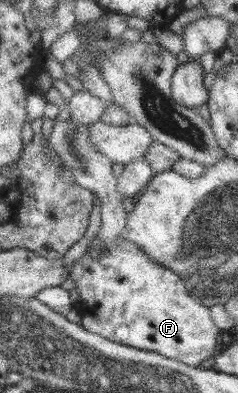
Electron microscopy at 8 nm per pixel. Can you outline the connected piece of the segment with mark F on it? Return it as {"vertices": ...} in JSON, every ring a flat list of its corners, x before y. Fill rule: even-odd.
{"vertices":[[69,117,54,123,48,142,53,151,61,158,62,163,68,169,74,181,93,191,99,196,101,204,101,225,98,234,94,237,87,253,73,263,70,279,76,285,76,292,84,303,82,311,84,316,81,325,92,333,99,333,119,344,126,344,133,348,160,353,160,356,182,361,185,365,200,368,206,362,214,358,218,349,218,335,221,329,216,325,211,314,211,309,204,303,199,303,188,291,187,283,178,273,166,266,154,262,144,250,136,246,134,242,128,242,123,237,128,227,128,211,124,209,123,195,119,192,119,177,114,175,113,161,100,150,95,148,91,136,91,125,84,125,74,118],[100,249,108,249,108,256,100,258]]}

